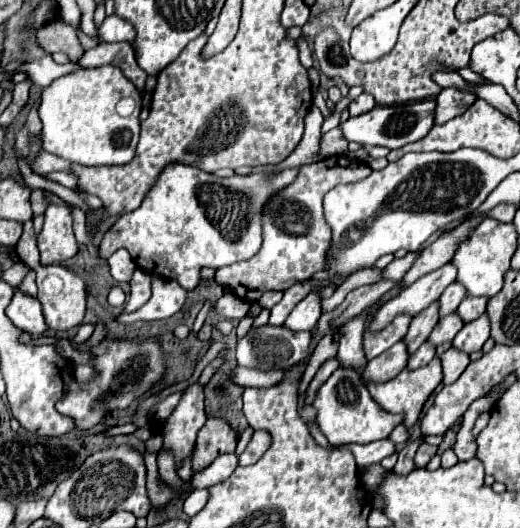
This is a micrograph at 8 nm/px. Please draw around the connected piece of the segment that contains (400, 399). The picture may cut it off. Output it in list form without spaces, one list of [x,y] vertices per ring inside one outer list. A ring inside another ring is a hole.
[[[434,358],[430,364],[408,370],[404,368],[396,378],[374,384],[366,382],[372,398],[388,412],[404,414],[404,426],[412,428],[422,412],[424,402],[430,398],[430,394],[436,390],[436,386],[442,382],[442,368],[440,360]]]

